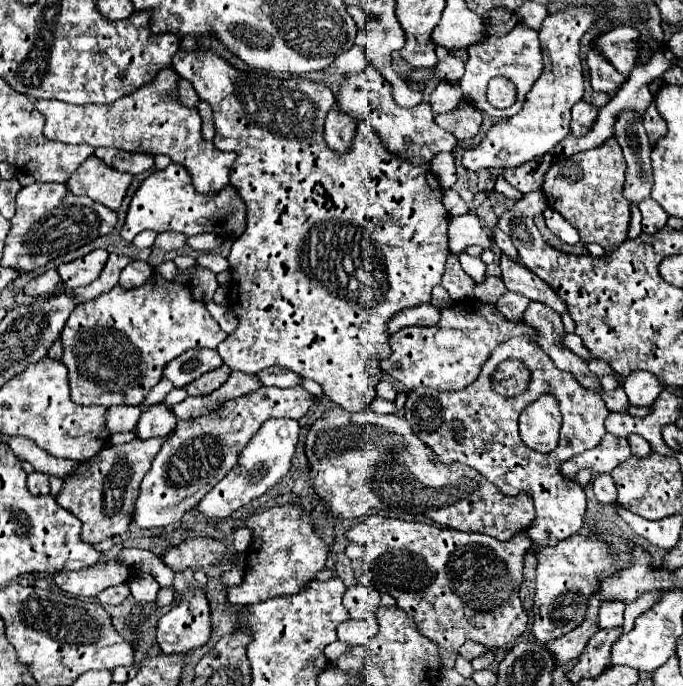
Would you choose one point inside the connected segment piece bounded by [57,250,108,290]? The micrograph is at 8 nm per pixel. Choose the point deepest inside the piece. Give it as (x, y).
(80, 272)

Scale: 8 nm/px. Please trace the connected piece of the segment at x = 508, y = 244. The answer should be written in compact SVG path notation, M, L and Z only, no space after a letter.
M496 226L492 232L494 232L494 242L496 242L496 246L498 246L504 254L508 254L512 260L518 260L518 252L516 252L510 236L506 236L498 226Z

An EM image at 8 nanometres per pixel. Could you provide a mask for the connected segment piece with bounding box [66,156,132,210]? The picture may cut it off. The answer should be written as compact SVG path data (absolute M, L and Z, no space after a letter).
M90 156L68 178L66 186L72 190L72 194L88 196L112 210L118 210L130 182L132 174L118 172L108 164L102 164L102 160L98 160L96 156Z

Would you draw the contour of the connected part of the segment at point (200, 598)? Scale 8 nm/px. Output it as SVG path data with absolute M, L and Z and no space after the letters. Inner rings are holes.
M202 590L184 592L184 600L156 624L156 642L164 654L190 652L210 638L210 608Z

